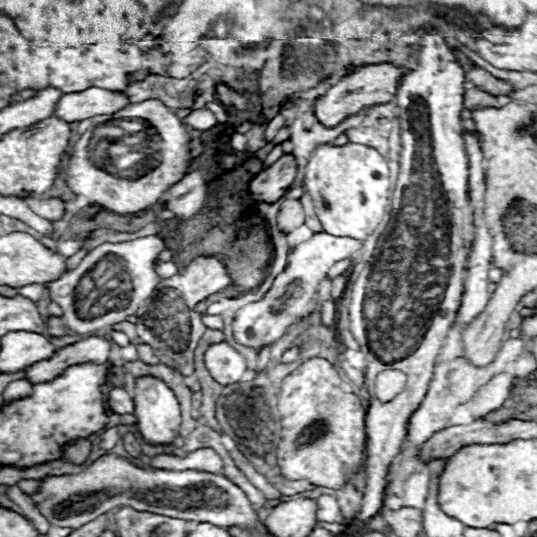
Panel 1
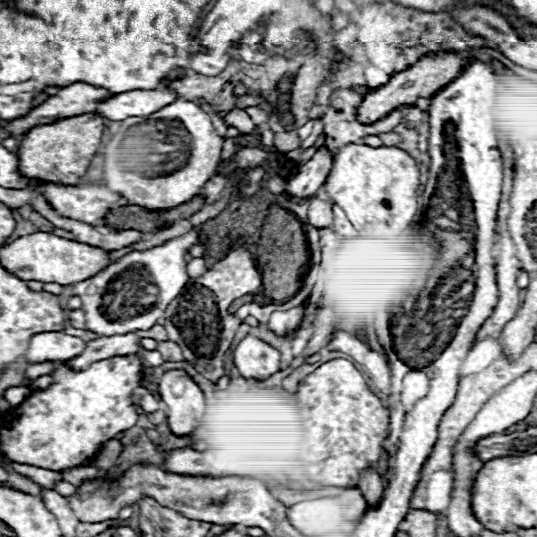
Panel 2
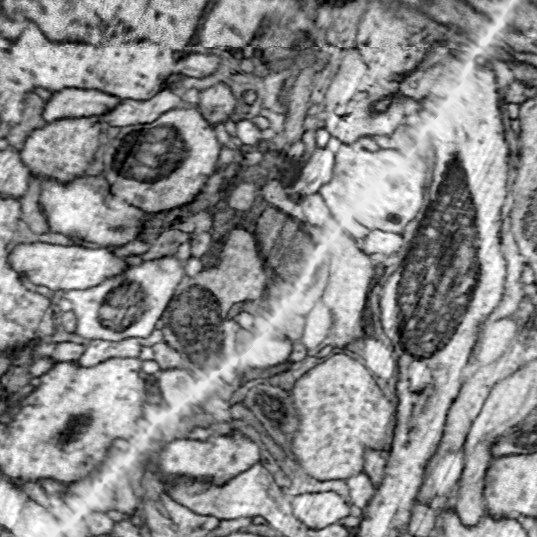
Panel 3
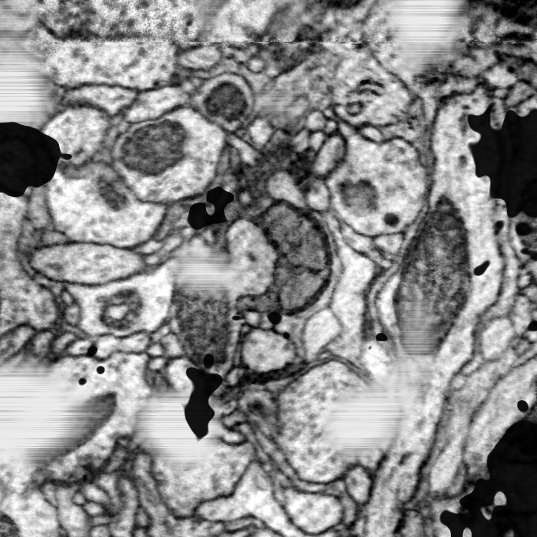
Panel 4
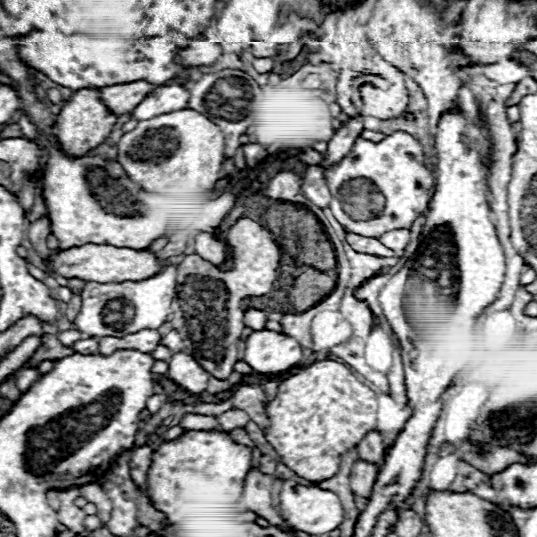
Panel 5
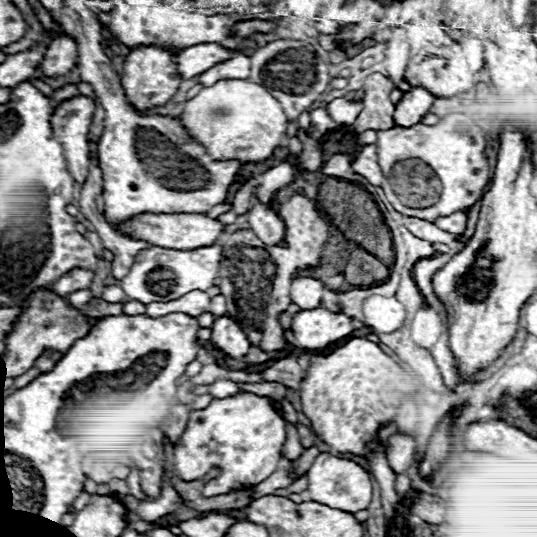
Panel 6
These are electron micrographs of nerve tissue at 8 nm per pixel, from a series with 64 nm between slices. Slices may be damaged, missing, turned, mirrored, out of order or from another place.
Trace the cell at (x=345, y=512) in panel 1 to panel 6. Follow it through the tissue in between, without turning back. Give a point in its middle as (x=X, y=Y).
(x=407, y=421)

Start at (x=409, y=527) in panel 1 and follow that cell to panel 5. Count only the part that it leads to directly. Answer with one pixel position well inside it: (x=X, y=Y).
(x=409, y=526)

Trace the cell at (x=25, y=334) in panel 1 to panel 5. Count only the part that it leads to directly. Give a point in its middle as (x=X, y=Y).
(x=90, y=346)

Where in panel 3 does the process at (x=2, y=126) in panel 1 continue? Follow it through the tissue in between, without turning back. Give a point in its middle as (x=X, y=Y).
(x=72, y=102)

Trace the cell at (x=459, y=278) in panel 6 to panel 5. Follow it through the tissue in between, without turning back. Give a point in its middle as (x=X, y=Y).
(x=458, y=273)

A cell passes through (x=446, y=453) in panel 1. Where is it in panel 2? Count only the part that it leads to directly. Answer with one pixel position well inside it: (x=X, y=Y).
(x=536, y=439)

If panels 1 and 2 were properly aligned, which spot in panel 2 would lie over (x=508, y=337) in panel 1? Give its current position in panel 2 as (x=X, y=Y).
(x=534, y=344)

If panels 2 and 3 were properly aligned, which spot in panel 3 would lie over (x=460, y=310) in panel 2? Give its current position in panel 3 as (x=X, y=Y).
(x=464, y=305)

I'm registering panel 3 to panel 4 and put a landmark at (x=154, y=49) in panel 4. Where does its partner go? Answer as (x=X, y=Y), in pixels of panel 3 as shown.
(x=150, y=54)

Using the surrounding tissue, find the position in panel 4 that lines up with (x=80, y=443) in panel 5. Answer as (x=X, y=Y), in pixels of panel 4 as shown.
(x=80, y=443)

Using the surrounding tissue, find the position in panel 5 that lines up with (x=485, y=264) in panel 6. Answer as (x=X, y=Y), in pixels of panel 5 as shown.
(x=438, y=275)

